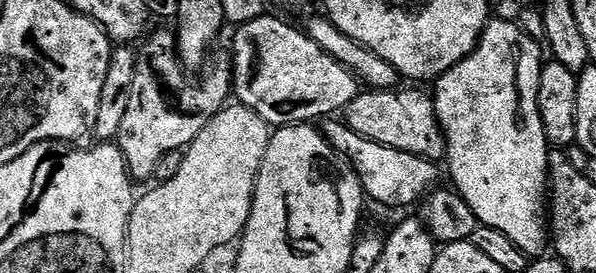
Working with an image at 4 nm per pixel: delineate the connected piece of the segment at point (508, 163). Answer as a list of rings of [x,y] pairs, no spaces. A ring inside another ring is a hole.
[[[497,18],[488,21],[475,51],[449,68],[449,72],[442,74],[434,83],[437,120],[447,141],[445,170],[447,166],[455,181],[454,189],[463,197],[465,204],[469,204],[478,222],[497,228],[497,232],[505,232],[505,236],[509,236],[523,254],[543,256],[549,250],[549,147],[541,124],[537,92],[545,65],[545,50],[517,23]]]

